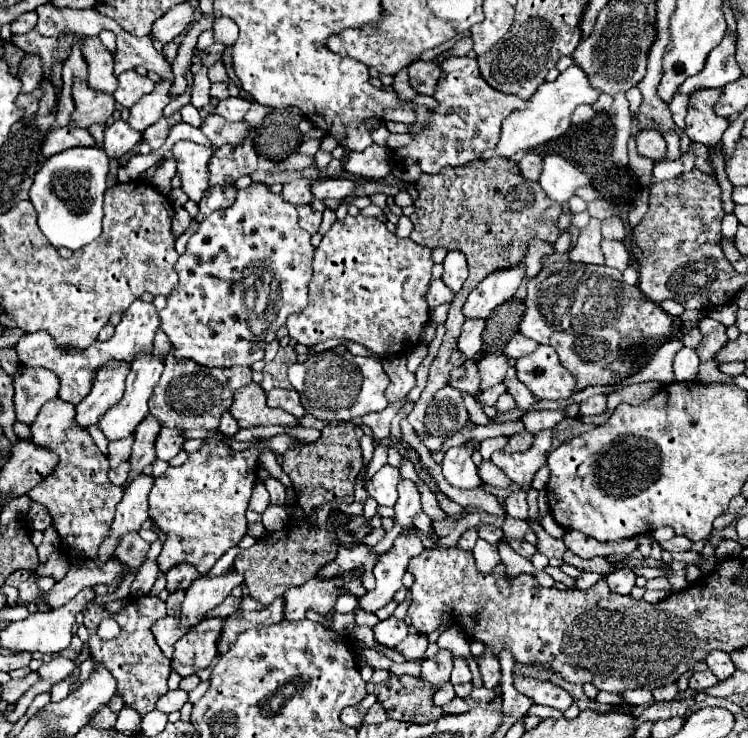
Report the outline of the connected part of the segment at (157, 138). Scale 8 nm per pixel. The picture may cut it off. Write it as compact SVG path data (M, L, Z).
M175 112L171 118L157 120L155 124L151 124L151 128L147 128L147 132L143 132L143 140L149 142L151 150L161 148L163 142L165 142L165 138L167 138L167 134L169 134L169 124L173 126L177 122L181 122L181 114L179 112Z

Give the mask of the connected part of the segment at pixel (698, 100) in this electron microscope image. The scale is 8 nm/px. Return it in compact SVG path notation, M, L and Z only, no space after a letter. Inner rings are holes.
M701 88L699 92L689 96L689 106L687 106L687 116L685 116L685 132L693 142L705 144L705 146L715 146L723 132L727 130L727 120L715 116L713 106L721 96L721 88L711 90L711 88Z

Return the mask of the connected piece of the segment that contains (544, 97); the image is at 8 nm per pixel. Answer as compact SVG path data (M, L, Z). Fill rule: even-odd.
M575 64L569 66L565 72L561 72L557 76L557 80L553 82L545 82L537 88L537 92L527 100L527 108L519 110L519 112L511 112L511 116L507 116L507 120L503 120L503 128L501 128L501 136L499 136L499 144L495 150L487 150L483 152L481 160L489 160L489 158L511 158L521 150L533 150L549 140L555 140L559 136L563 136L567 132L567 128L571 126L569 116L573 114L573 110L579 104L593 104L599 98L599 90L591 88L587 74L577 68Z

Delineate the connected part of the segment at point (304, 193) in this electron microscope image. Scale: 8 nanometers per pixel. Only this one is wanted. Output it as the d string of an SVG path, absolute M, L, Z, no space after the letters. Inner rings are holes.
M299 178L299 180L293 180L289 184L283 186L283 192L281 196L293 204L293 206L301 206L301 204L311 204L311 180L305 180L305 178Z

